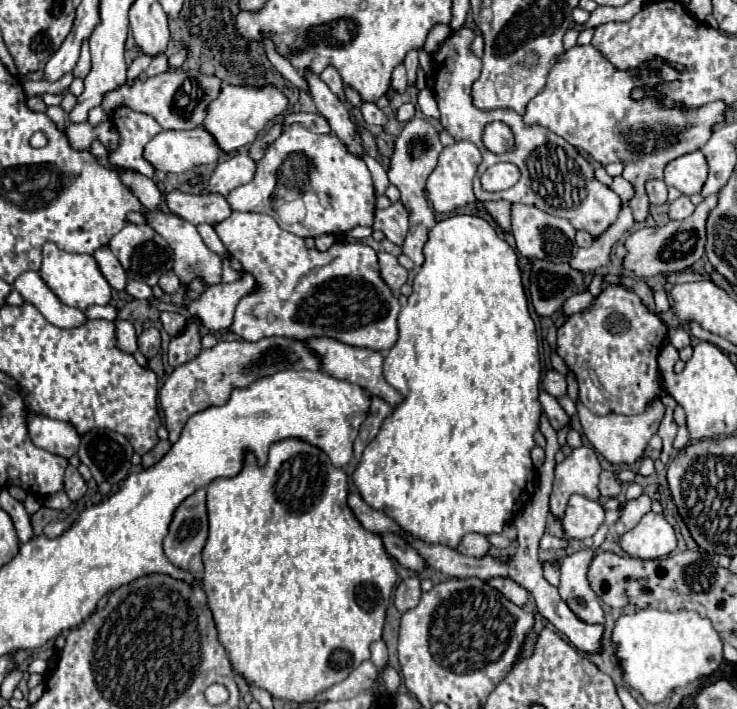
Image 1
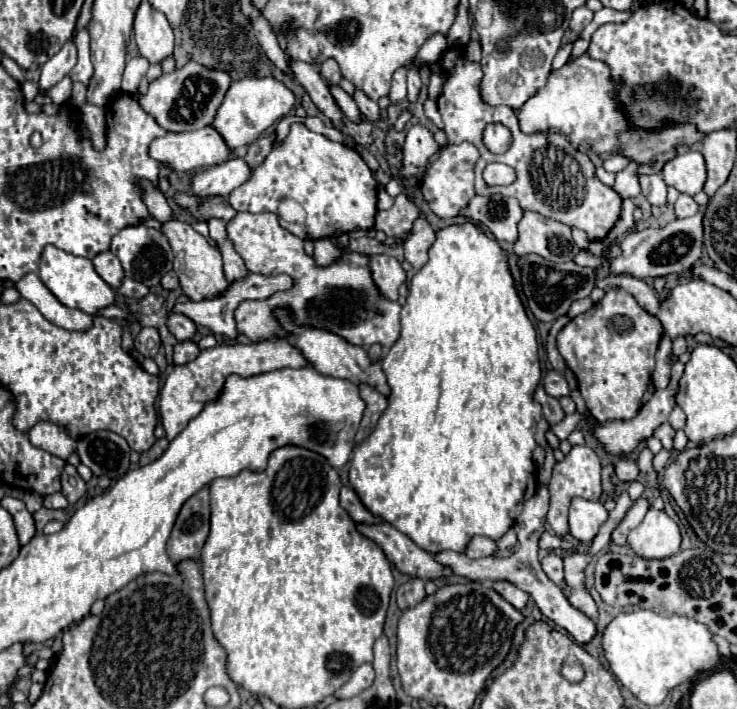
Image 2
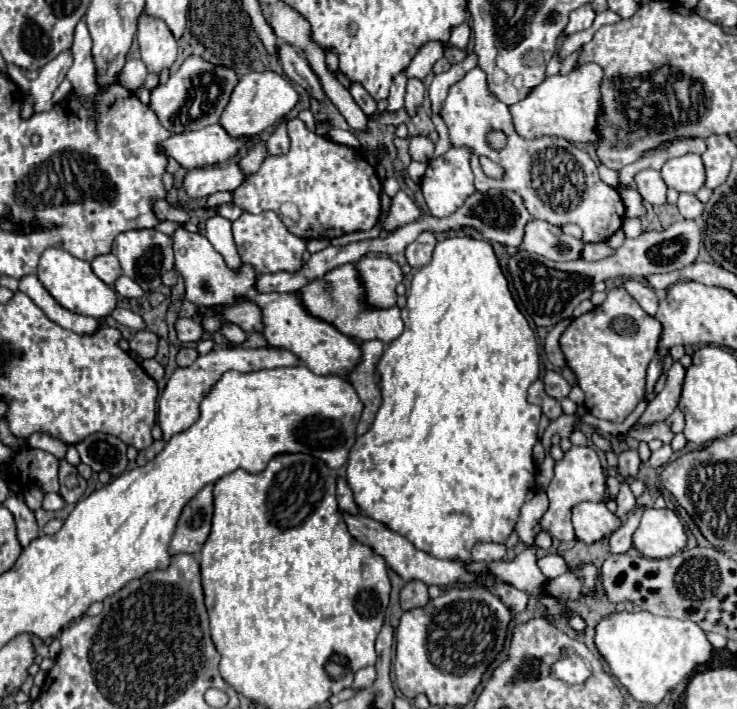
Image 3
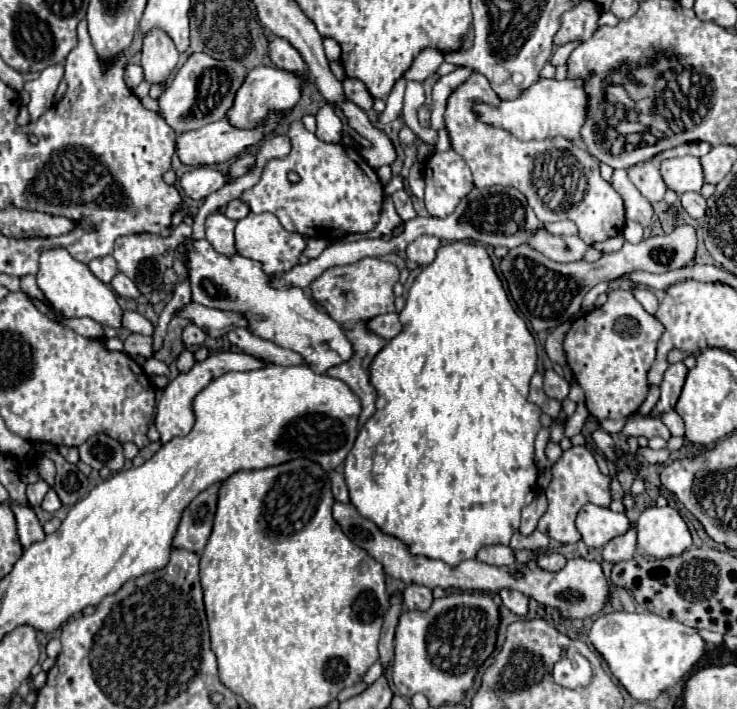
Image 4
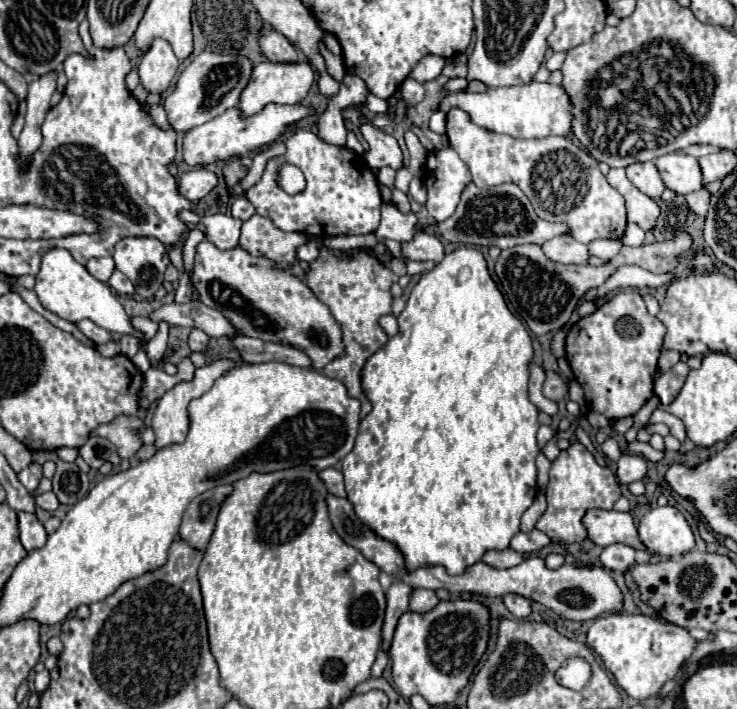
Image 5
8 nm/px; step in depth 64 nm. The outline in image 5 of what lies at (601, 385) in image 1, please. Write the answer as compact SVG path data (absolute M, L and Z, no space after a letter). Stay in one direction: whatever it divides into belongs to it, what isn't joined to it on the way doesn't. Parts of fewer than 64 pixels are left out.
M622 290L594 314L578 320L566 336L566 360L582 384L588 408L610 420L634 416L654 390L654 372L666 328L650 316L636 290Z

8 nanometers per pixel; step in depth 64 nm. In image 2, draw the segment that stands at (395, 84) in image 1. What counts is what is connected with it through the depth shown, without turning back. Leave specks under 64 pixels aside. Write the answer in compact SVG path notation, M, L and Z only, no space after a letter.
M398 68L394 72L388 98L392 100L392 104L402 104L406 100L406 68Z

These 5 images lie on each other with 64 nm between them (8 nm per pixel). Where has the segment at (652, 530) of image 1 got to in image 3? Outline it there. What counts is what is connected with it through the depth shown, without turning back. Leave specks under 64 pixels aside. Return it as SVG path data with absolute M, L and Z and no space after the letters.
M646 508L634 534L634 548L648 558L668 558L686 546L686 530L670 508Z

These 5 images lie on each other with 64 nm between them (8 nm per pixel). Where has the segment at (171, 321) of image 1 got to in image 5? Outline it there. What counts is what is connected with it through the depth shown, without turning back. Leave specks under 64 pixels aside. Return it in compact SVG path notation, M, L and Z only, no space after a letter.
M192 330L190 332L190 338L188 338L188 346L192 352L204 352L208 348L208 336L200 330Z

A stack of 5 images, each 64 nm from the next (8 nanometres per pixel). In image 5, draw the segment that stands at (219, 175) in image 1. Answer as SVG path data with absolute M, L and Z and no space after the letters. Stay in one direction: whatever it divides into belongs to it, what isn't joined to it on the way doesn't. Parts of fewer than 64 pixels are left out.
M204 168L190 170L178 178L178 192L190 202L198 202L216 186L216 182L218 178Z

